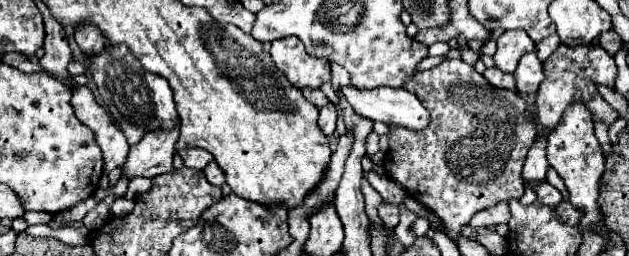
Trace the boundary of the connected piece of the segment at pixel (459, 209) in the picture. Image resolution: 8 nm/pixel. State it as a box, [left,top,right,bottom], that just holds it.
[383,59,537,237]

